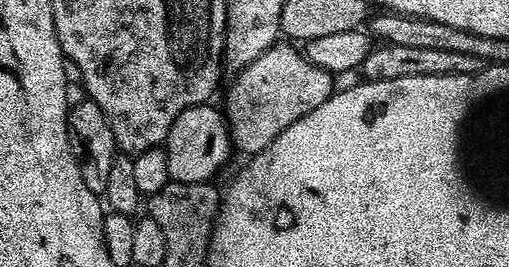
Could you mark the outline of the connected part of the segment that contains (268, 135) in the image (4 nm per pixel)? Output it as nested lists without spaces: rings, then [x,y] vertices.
[[[279,42],[264,50],[260,58],[249,64],[233,77],[234,85],[226,96],[224,115],[230,128],[230,142],[235,149],[245,154],[264,150],[276,134],[288,130],[296,118],[304,118],[320,102],[324,102],[334,90],[334,77],[320,66],[308,62],[293,43]]]

